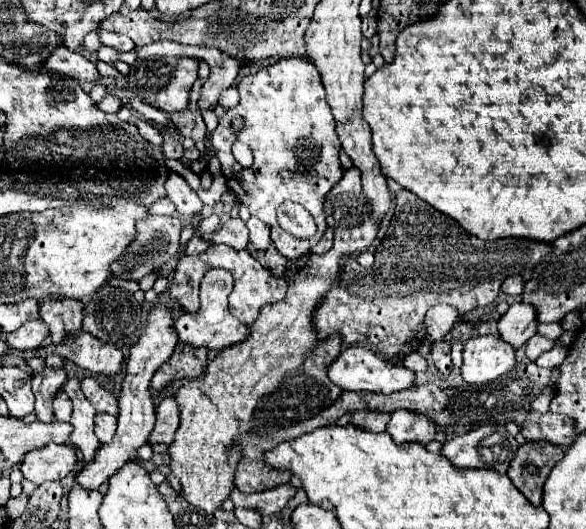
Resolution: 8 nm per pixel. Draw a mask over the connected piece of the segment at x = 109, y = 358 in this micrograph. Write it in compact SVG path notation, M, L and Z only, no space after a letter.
M79 332L73 340L65 340L63 344L53 346L53 352L93 374L115 376L121 372L123 364L123 354L117 346L105 344L85 332Z

